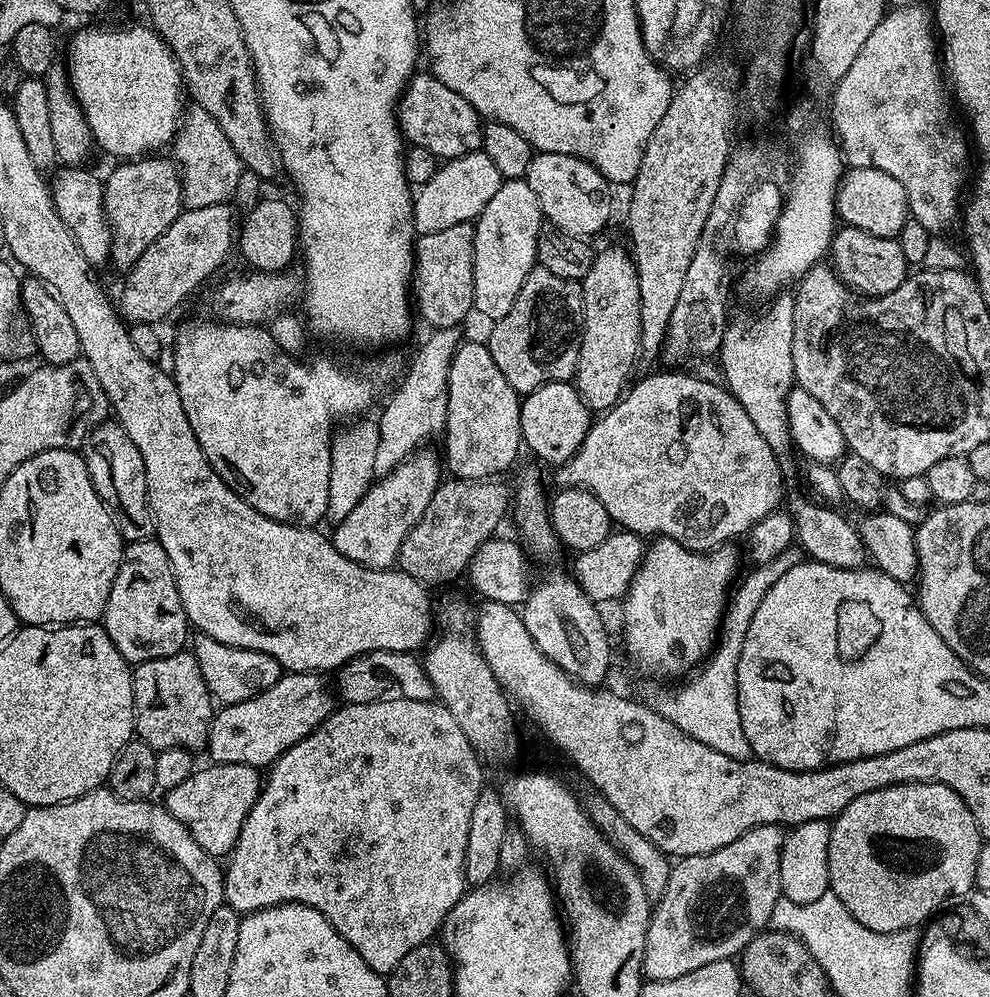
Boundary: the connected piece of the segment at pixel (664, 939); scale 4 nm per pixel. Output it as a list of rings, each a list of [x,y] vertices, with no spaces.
[[[760,824],[757,828],[746,830],[742,838],[730,842],[713,852],[698,854],[697,856],[685,856],[677,859],[671,865],[669,880],[666,882],[665,892],[661,898],[654,904],[652,916],[648,920],[648,933],[646,934],[646,950],[644,951],[644,975],[649,981],[672,980],[681,978],[684,974],[698,969],[700,966],[707,966],[712,962],[719,960],[728,962],[730,958],[739,957],[744,951],[744,947],[755,938],[759,932],[765,931],[769,927],[770,921],[776,914],[776,903],[782,898],[780,891],[780,851],[784,845],[785,829],[778,824]]]

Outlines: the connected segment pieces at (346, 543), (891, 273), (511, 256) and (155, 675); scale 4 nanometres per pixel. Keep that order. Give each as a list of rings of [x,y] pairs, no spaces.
[[[428,450],[413,452],[394,471],[379,477],[366,490],[366,494],[358,502],[358,506],[350,511],[344,521],[335,525],[334,532],[336,533],[331,533],[331,542],[347,560],[353,560],[367,568],[391,568],[399,561],[402,542],[406,538],[406,534],[410,534],[410,530],[418,522],[418,518],[422,518],[422,514],[426,514],[426,506],[430,506],[430,498],[434,498],[434,490],[442,482],[441,457],[437,453],[436,457],[434,453],[424,451]]]
[[[847,226],[837,227],[836,235],[832,237],[830,264],[849,288],[857,293],[864,292],[865,297],[885,296],[898,290],[898,286],[902,286],[910,274],[906,254],[902,254],[902,246],[897,237],[868,234],[866,230]]]
[[[526,179],[504,180],[474,223],[474,308],[488,322],[495,322],[514,306],[522,282],[537,267],[536,247],[542,223],[538,195]]]
[[[191,651],[170,654],[170,658],[154,658],[150,662],[142,662],[132,668],[132,697],[136,707],[135,735],[146,741],[151,748],[187,748],[203,749],[208,743],[208,731],[214,715],[214,701],[206,682],[202,678],[202,670],[198,670],[198,662]]]

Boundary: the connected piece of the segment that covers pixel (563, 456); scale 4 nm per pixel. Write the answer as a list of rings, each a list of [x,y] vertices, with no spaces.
[[[555,380],[527,393],[520,401],[520,439],[540,460],[551,466],[566,464],[582,446],[594,423],[593,413],[581,398],[575,383]]]

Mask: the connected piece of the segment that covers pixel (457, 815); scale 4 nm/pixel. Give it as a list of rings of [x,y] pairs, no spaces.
[[[379,700],[369,704],[344,704],[337,707],[302,742],[290,746],[271,765],[263,781],[260,796],[254,802],[250,814],[236,839],[236,845],[227,857],[224,872],[224,898],[227,907],[247,914],[279,904],[305,904],[321,912],[334,926],[334,930],[370,966],[370,970],[387,974],[410,954],[419,944],[427,944],[439,933],[446,914],[464,897],[464,859],[466,858],[466,837],[470,835],[470,813],[478,799],[480,789],[485,787],[484,772],[480,769],[482,760],[462,734],[461,727],[454,722],[450,710],[440,702],[432,700]]]

